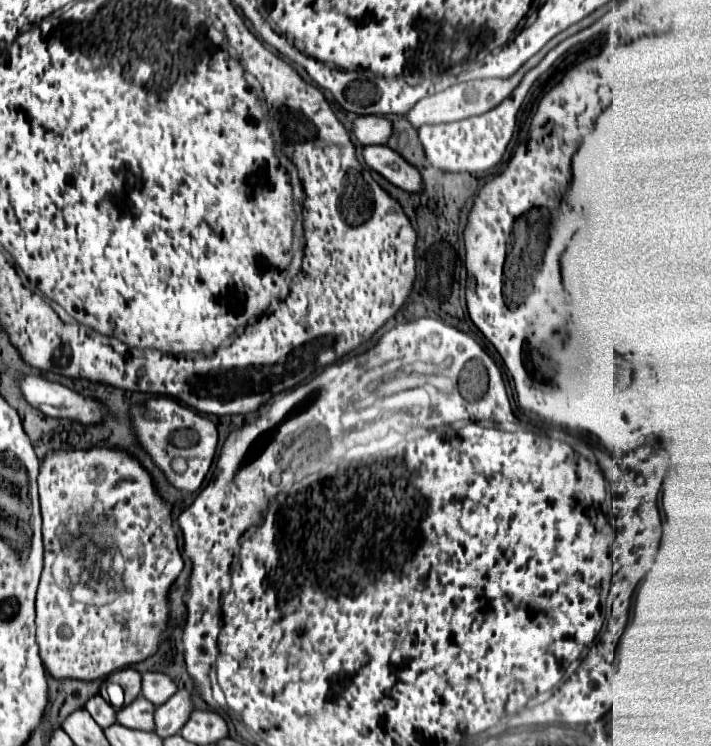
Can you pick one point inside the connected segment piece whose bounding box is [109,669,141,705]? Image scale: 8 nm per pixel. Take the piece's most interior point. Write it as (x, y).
(129, 679)

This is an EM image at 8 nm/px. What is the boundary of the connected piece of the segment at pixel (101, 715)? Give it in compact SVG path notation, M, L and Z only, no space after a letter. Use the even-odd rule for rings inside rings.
M101 695L91 697L85 703L85 709L89 711L89 715L101 725L101 727L109 727L115 723L115 707L111 707Z

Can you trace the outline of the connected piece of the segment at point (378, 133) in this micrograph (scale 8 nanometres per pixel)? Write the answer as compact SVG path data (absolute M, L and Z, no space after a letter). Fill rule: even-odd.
M357 117L353 121L351 133L361 145L385 145L391 135L391 123L385 117Z

